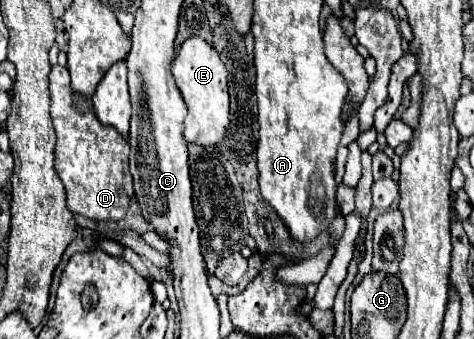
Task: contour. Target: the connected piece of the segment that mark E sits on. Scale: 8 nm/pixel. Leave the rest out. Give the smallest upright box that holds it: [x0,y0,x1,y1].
[171,37,229,145]

